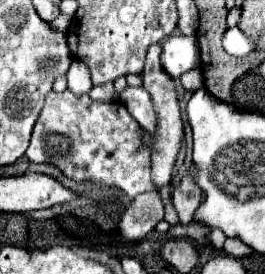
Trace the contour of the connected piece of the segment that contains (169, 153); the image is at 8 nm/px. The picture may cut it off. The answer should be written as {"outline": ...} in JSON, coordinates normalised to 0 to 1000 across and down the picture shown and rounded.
{"outline":[[[574,161],[558,175],[551,241],[543,241],[543,263],[536,263],[543,321],[558,328],[558,343],[566,343],[574,372],[581,372],[581,401],[596,416],[596,467],[589,467],[581,504],[574,504],[574,657],[581,657],[589,686],[611,686],[611,679],[642,672],[657,584],[664,584],[679,526],[687,526],[687,438],[679,438],[672,350],[664,350],[657,292],[604,241],[604,197],[611,197],[611,168],[604,161]]]}

